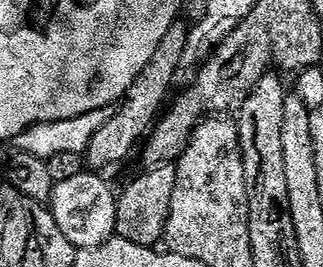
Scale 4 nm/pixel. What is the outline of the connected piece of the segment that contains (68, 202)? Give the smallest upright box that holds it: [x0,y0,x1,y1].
[50,170,117,250]

